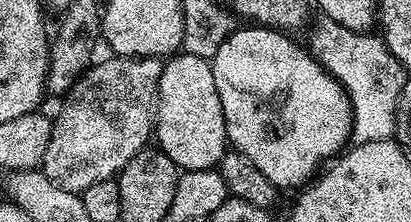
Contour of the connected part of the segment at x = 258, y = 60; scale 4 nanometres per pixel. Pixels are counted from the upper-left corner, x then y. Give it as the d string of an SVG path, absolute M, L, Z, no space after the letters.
M264 26L241 27L225 39L211 61L215 90L219 90L219 102L223 106L225 135L228 143L251 158L251 162L255 162L279 190L300 189L318 175L322 165L332 161L350 143L353 107L349 96L345 87L318 62L312 51L305 49L304 52L293 41L292 35Z

